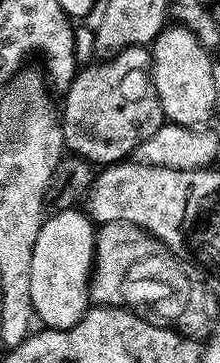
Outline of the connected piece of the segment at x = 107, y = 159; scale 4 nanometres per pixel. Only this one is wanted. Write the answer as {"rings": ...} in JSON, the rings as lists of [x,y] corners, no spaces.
{"rings":[[[124,47],[113,52],[111,59],[114,60],[103,67],[83,66],[65,88],[66,104],[62,111],[60,107],[65,150],[91,165],[123,162],[164,122],[162,106],[154,92],[151,52],[146,47]]]}

